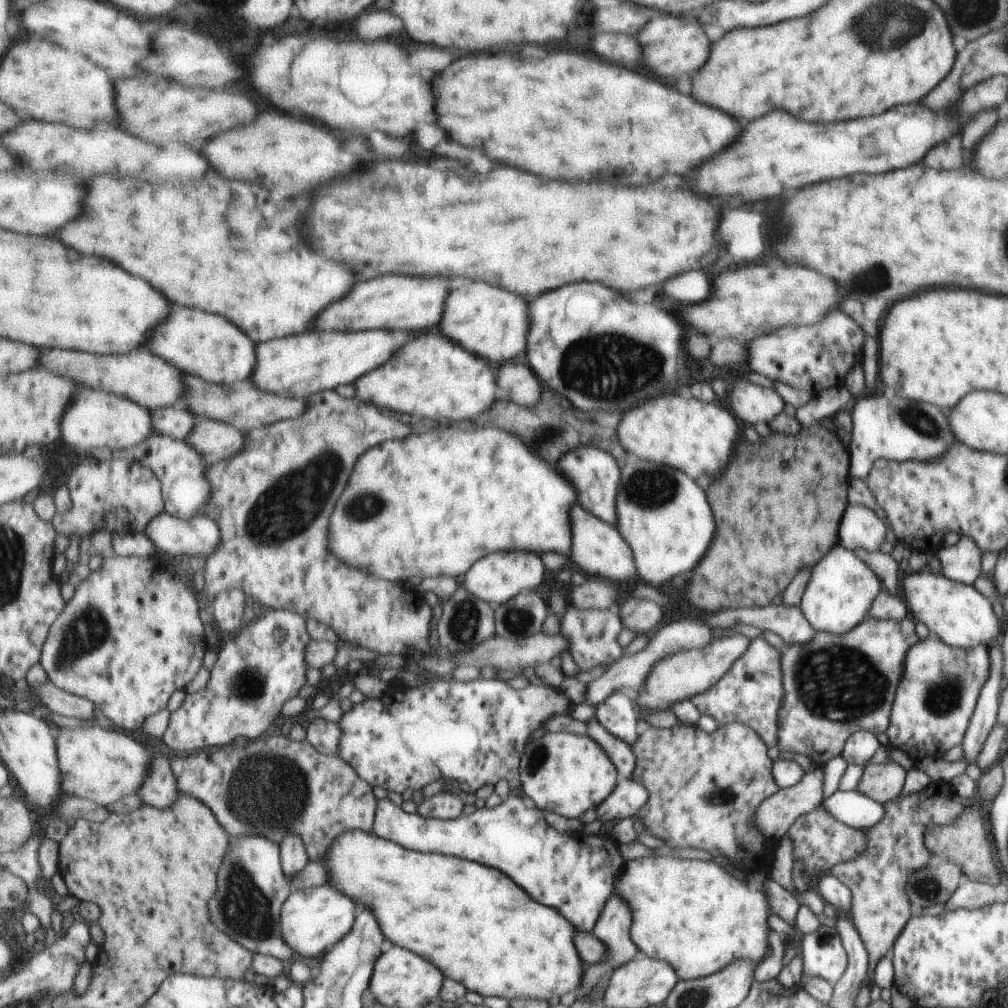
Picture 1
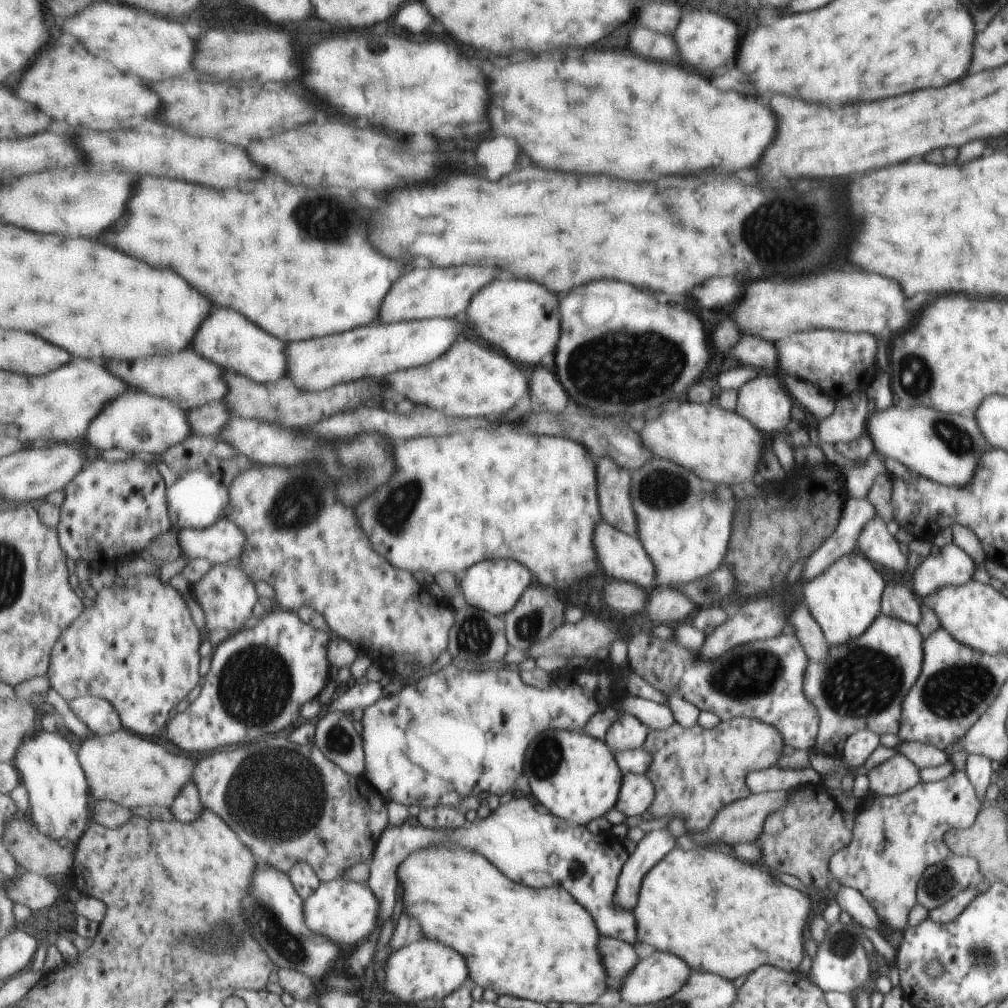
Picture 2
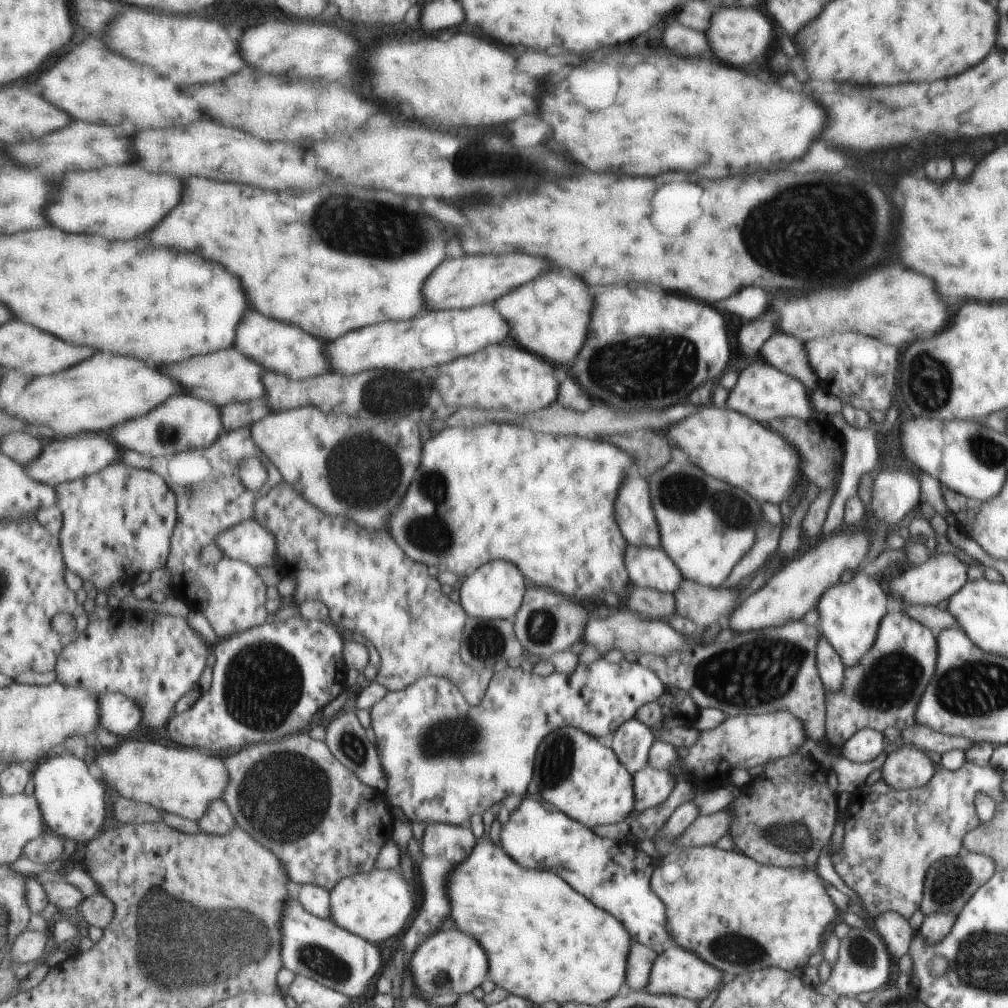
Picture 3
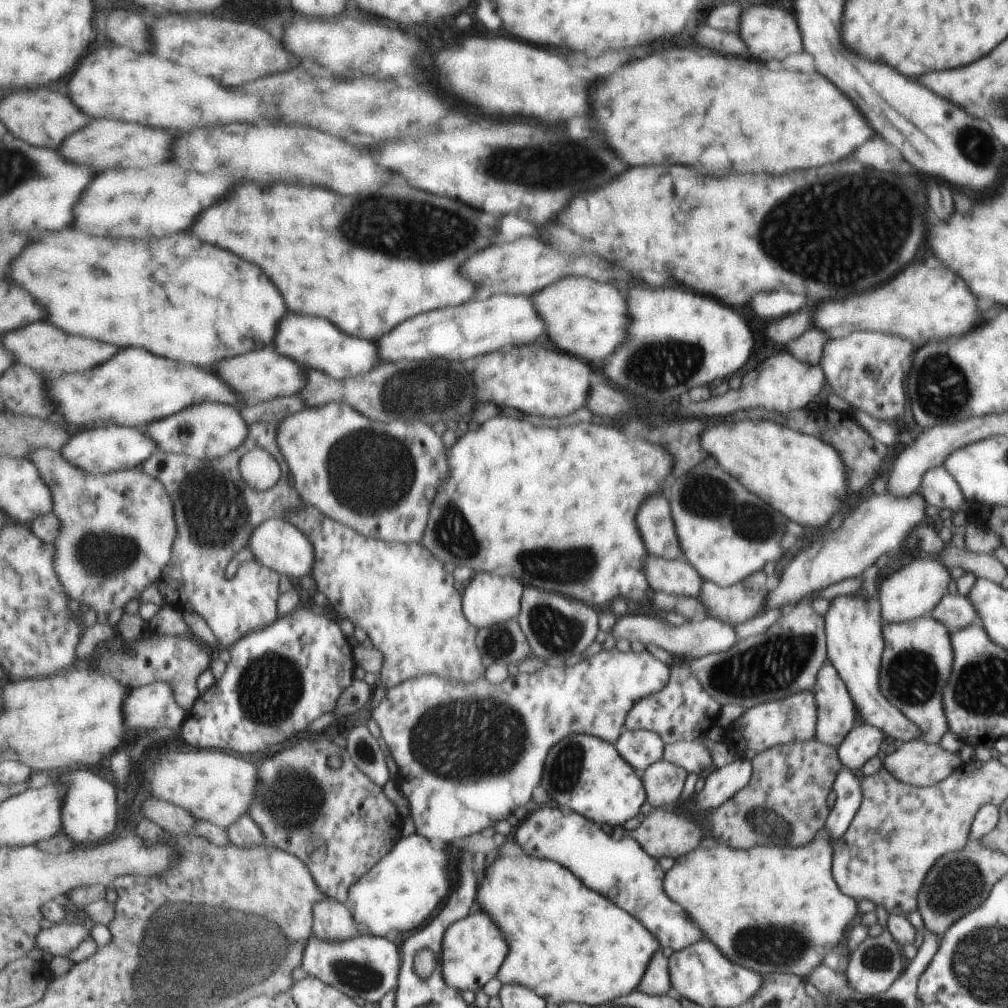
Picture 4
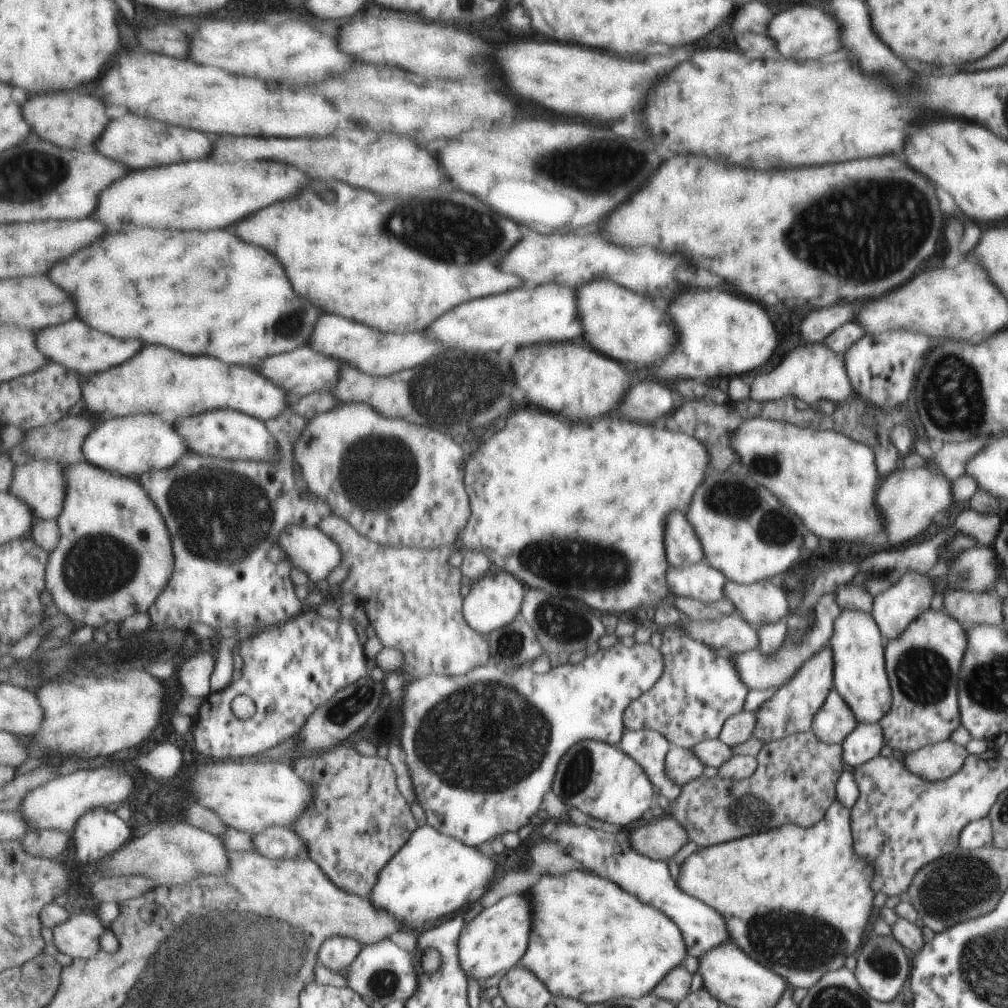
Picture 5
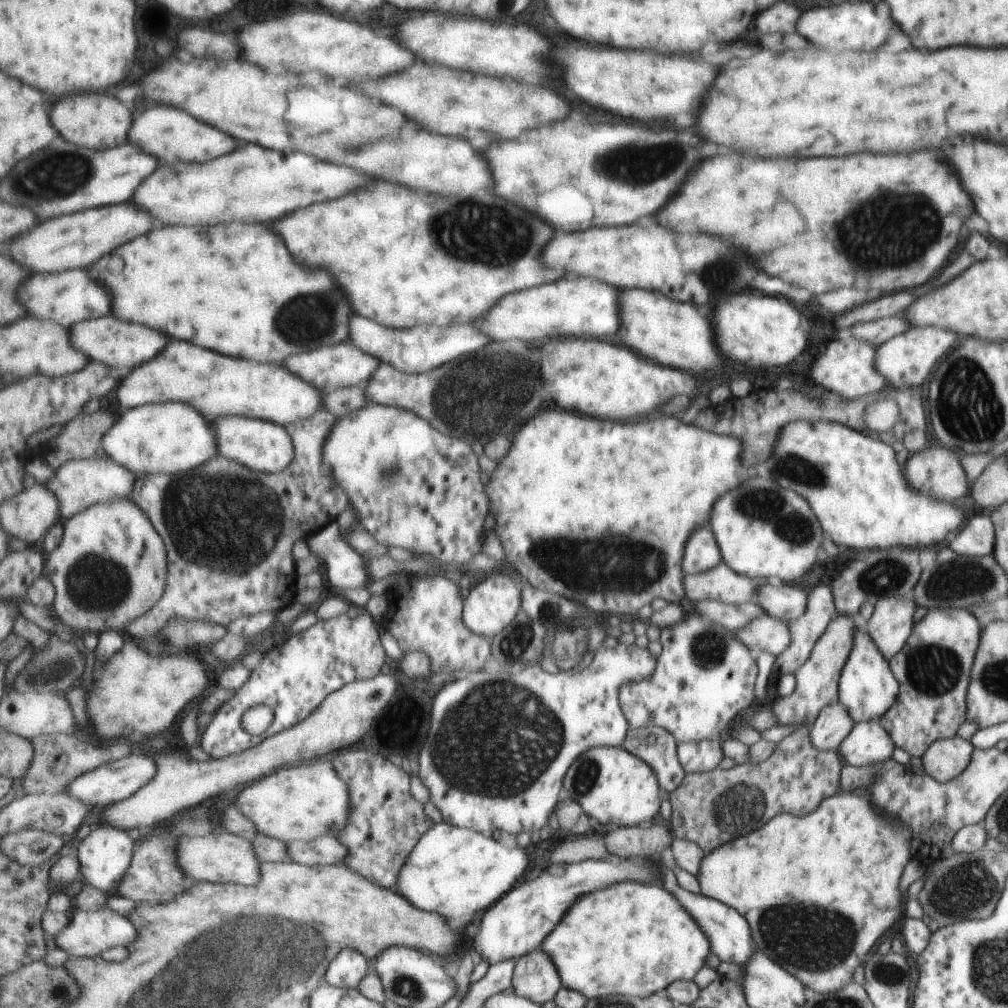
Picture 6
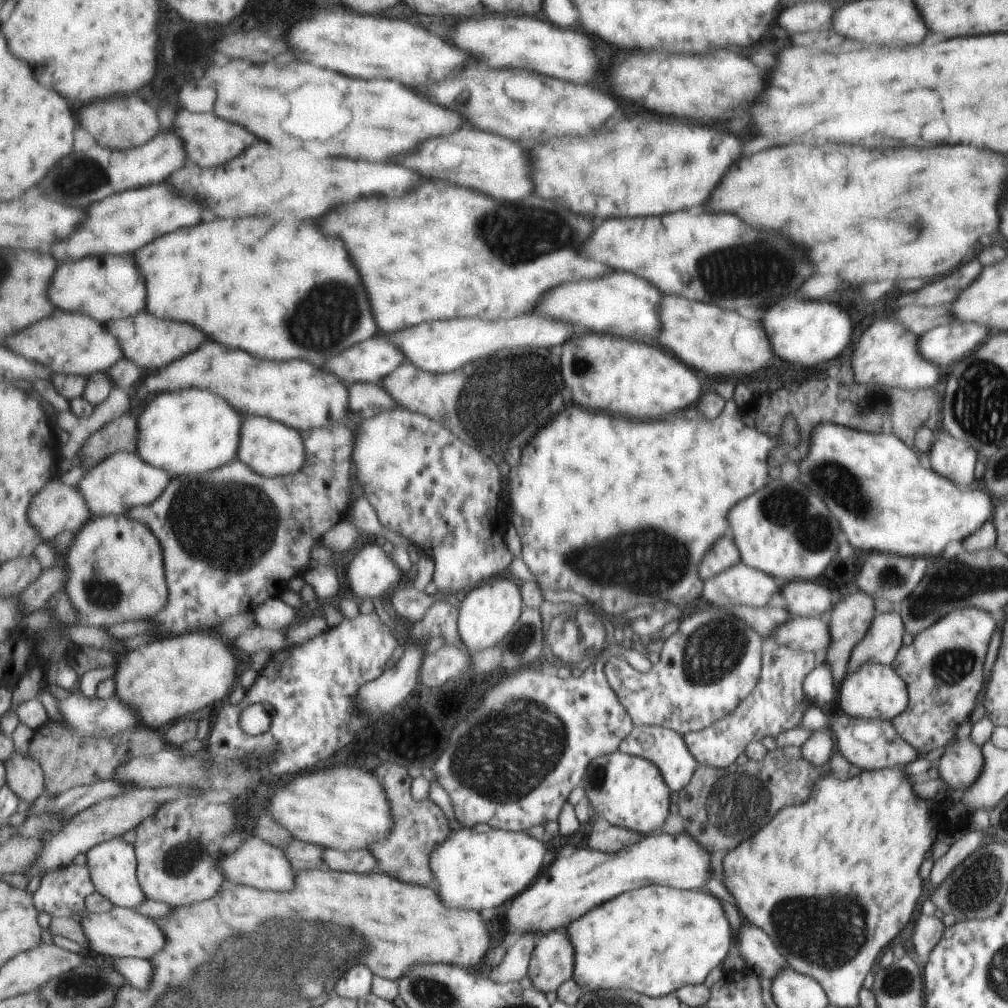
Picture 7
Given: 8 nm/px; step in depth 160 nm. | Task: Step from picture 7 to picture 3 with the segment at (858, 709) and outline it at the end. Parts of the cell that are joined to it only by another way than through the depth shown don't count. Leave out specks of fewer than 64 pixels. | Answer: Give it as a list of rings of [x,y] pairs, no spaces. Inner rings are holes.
[[[857,572],[848,579],[839,582],[820,594],[816,602],[816,611],[819,622],[817,627],[831,648],[839,655],[843,666],[848,667],[859,662],[873,646],[879,624],[883,614],[887,612],[887,598],[879,588],[877,579]],[[920,725],[901,731],[901,742],[902,746],[913,746],[925,751],[937,752],[940,755],[950,750],[965,752],[976,743],[966,736],[949,736]]]

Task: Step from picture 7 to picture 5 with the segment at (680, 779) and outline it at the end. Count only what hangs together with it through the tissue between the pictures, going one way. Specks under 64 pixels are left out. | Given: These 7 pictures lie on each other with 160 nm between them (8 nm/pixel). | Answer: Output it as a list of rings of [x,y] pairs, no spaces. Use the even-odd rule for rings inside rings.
[[[625,730],[617,746],[645,770],[653,786],[669,802],[679,798],[679,787],[665,774],[665,758],[671,744],[664,735],[650,730]]]

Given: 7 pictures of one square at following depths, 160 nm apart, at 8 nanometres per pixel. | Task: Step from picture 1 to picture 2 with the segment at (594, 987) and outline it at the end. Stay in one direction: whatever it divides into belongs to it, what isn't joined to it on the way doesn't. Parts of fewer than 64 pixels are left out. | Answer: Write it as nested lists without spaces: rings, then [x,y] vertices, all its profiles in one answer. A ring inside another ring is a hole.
[[[665,827],[644,833],[638,841],[635,850],[625,862],[617,882],[616,906],[622,911],[631,911],[635,906],[643,875],[675,847],[675,839],[667,834]]]

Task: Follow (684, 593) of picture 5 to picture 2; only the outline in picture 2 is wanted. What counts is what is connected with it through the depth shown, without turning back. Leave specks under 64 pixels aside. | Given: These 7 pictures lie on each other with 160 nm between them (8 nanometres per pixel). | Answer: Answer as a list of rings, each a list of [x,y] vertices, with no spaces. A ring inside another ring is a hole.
[[[601,520],[597,526],[596,561],[608,579],[647,588],[654,584],[654,566],[639,539],[622,533]]]

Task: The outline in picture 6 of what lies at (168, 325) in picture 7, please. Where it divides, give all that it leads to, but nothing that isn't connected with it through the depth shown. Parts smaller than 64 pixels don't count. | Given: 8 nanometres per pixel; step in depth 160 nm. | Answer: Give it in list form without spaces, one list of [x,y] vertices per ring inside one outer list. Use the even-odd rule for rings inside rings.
[[[115,316],[93,318],[89,322],[82,322],[81,326],[69,328],[73,330],[73,334],[69,334],[71,344],[77,346],[77,350],[81,350],[83,354],[89,354],[91,361],[107,365],[121,380],[133,369],[136,369],[136,366],[143,365],[151,358],[155,358],[169,342],[169,338],[157,330],[151,330],[147,326],[141,326],[141,324],[121,322]]]

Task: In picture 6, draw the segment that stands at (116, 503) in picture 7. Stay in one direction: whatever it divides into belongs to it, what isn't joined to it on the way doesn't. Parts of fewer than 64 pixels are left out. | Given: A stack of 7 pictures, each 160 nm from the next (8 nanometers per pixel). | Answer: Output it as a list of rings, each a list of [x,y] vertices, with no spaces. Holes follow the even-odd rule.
[[[94,457],[89,459],[70,460],[60,466],[60,469],[55,470],[55,474],[48,480],[47,488],[60,500],[60,516],[62,520],[71,518],[75,513],[83,512],[90,506],[96,505],[103,501],[111,501],[115,496],[117,498],[131,498],[132,490],[135,489],[139,475],[126,466],[121,466],[119,463],[111,460],[109,457]]]

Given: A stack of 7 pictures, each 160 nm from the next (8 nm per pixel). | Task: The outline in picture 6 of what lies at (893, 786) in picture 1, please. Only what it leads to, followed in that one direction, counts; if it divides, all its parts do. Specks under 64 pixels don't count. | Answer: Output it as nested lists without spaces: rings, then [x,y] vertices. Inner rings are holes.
[[[957,735],[933,742],[925,754],[920,756],[924,774],[940,783],[951,781],[967,768],[973,750],[975,749],[968,740]]]

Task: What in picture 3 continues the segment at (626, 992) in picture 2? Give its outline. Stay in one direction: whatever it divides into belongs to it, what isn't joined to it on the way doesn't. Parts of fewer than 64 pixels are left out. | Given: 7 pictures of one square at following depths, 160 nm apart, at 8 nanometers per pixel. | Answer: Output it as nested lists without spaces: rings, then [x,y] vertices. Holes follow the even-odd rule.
[[[671,944],[657,951],[655,961],[652,962],[648,984],[644,986],[644,990],[649,994],[682,996],[699,1002],[699,1000],[703,1000],[720,981],[725,983],[727,979],[726,974],[718,971],[715,967],[709,966],[703,959],[699,958],[695,952]]]

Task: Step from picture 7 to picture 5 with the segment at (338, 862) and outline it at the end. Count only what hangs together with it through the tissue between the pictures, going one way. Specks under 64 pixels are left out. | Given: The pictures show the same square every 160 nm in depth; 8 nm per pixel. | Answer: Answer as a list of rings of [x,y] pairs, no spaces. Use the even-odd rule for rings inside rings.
[[[270,826],[265,832],[251,835],[256,850],[270,859],[310,858],[308,845],[292,828]]]

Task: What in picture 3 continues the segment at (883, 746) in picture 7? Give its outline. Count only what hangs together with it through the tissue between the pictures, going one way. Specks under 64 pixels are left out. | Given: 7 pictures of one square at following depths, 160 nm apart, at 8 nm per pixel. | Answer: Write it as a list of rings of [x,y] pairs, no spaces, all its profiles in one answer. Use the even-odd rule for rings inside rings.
[[[869,727],[853,733],[840,750],[840,755],[851,762],[869,762],[883,750],[883,735]]]

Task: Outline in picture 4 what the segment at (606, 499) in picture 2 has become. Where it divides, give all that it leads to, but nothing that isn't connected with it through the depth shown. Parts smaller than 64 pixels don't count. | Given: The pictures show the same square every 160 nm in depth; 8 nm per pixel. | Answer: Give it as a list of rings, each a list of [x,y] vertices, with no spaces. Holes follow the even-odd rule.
[[[653,493],[649,502],[641,506],[641,538],[647,554],[664,559],[681,558],[681,552],[671,510],[667,506],[664,493]]]

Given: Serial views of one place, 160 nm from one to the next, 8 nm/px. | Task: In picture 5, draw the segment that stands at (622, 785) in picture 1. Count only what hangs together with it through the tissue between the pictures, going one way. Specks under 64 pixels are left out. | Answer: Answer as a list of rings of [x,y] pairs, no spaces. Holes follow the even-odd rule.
[[[671,746],[665,758],[665,774],[675,782],[678,787],[695,780],[701,776],[704,764],[696,757],[695,752]]]

